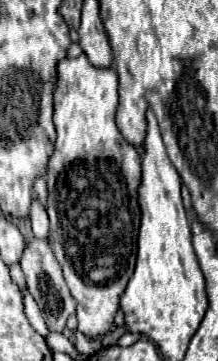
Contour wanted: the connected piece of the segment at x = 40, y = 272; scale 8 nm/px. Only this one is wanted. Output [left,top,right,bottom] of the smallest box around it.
[21,237,75,331]

